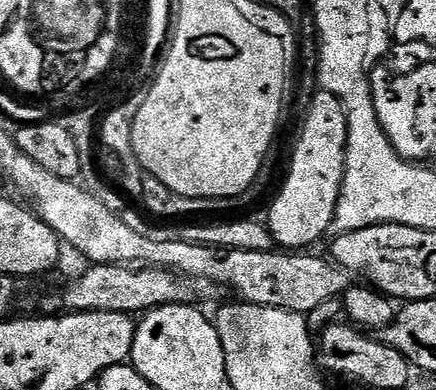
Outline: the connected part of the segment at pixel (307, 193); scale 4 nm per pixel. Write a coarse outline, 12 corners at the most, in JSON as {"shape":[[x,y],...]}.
{"shape":[[316,90],[265,218],[283,249],[331,231],[347,110]]}

